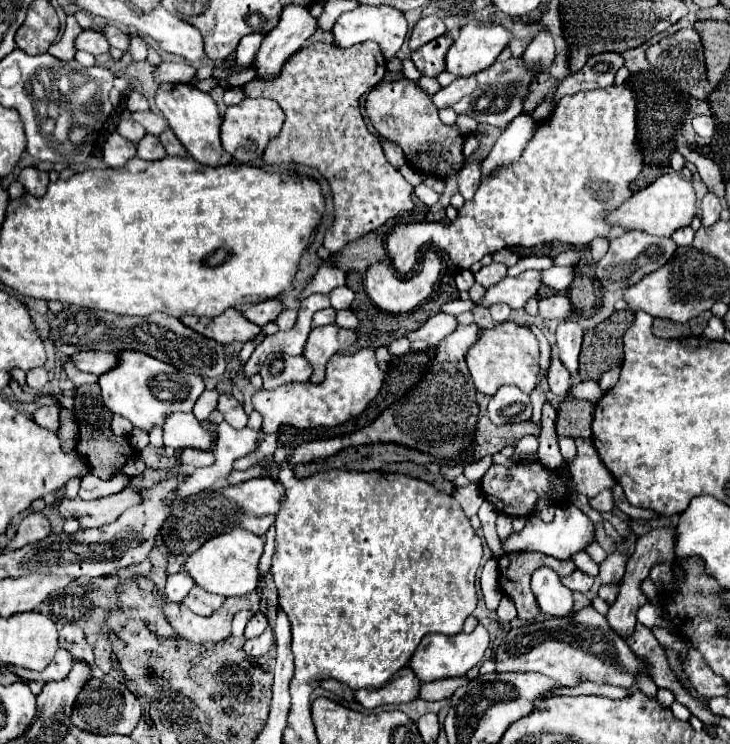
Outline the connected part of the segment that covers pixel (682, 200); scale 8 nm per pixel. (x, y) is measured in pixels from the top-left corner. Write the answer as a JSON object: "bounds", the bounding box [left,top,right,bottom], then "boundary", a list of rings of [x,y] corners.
{"bounds":[606,173,696,237],"boundary":[[[676,173],[662,175],[648,187],[640,189],[634,193],[630,199],[626,199],[616,211],[612,211],[606,221],[612,225],[620,225],[624,229],[640,229],[650,235],[660,235],[660,237],[670,237],[676,229],[690,225],[692,217],[696,213],[696,193],[692,185]]]}

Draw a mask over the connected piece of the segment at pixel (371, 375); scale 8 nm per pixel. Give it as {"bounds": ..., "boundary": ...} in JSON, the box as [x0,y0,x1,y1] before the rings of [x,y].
{"bounds":[252,349,384,435],"boundary":[[[360,349],[354,355],[334,355],[326,365],[326,379],[322,383],[286,383],[272,391],[256,391],[252,395],[254,409],[264,417],[262,429],[266,435],[278,433],[282,425],[298,429],[308,427],[334,427],[352,417],[358,417],[368,403],[378,395],[384,383],[384,371],[378,369],[374,349]]]}

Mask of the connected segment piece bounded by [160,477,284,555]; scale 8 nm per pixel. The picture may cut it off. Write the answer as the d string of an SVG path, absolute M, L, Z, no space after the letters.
M270 477L248 479L238 485L228 485L226 489L206 489L202 493L174 503L172 513L160 531L160 539L164 541L170 555L192 555L210 537L232 531L234 527L242 527L256 535L264 535L268 527L274 523L282 495L284 487L280 483L276 485Z

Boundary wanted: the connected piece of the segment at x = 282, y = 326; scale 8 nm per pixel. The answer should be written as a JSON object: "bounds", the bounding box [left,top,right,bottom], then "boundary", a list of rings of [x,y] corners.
{"bounds":[274,309,296,331],"boundary":[[[284,309],[284,311],[276,317],[274,323],[278,325],[280,331],[288,331],[288,329],[292,329],[292,325],[296,323],[296,311],[294,311],[294,309]]]}

